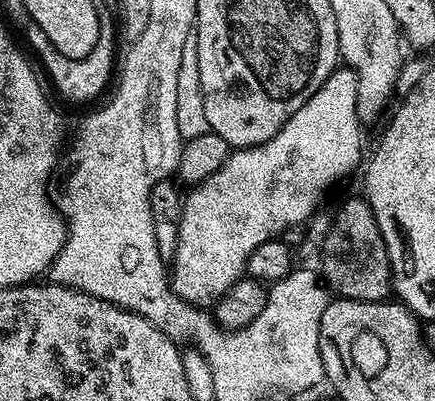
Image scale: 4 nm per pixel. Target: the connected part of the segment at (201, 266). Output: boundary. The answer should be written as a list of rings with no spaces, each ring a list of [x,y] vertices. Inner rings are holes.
[[[335,68],[333,73],[328,75],[328,79],[316,91],[316,95],[312,95],[312,99],[308,99],[308,103],[304,103],[304,107],[300,107],[300,111],[296,111],[296,115],[292,115],[292,119],[288,119],[288,123],[284,123],[284,127],[280,127],[280,131],[276,131],[276,135],[272,135],[272,139],[268,139],[259,145],[253,145],[247,149],[234,149],[229,154],[226,162],[209,178],[209,180],[201,184],[195,184],[185,194],[182,203],[182,222],[180,223],[180,239],[176,247],[176,255],[172,262],[172,272],[169,274],[171,285],[173,285],[176,295],[180,295],[180,299],[184,299],[189,305],[197,305],[199,307],[213,306],[221,297],[223,297],[237,281],[243,280],[246,273],[246,264],[252,255],[252,251],[256,251],[256,247],[260,247],[260,243],[268,243],[283,236],[285,229],[290,229],[293,225],[309,222],[315,213],[319,212],[322,200],[326,197],[326,192],[337,183],[341,177],[346,177],[354,168],[363,160],[362,157],[362,129],[364,123],[358,118],[356,111],[356,83],[358,77],[348,68]]]

